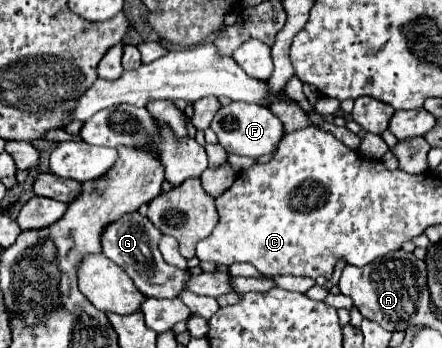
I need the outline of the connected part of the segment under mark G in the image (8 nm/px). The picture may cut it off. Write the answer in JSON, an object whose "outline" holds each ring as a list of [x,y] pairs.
{"outline":[[[139,212],[127,214],[127,218],[119,218],[119,222],[111,222],[111,226],[103,230],[103,238],[101,238],[103,254],[109,260],[113,260],[117,266],[121,266],[145,296],[175,298],[185,288],[189,272],[169,266],[161,258],[159,236],[163,236],[161,230],[157,230],[157,226],[151,226],[151,220],[147,216],[141,216]]]}

